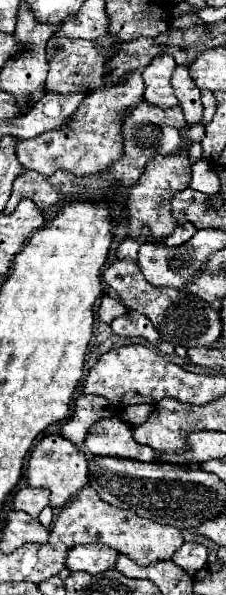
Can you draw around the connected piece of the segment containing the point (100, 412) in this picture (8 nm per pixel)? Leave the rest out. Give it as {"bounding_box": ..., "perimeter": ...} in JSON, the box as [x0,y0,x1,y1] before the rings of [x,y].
{"bounding_box":[62,395,116,445],"perimeter":[[[78,395],[74,401],[72,415],[62,425],[62,437],[70,439],[74,445],[82,445],[84,435],[88,433],[88,427],[92,427],[96,419],[104,419],[112,415],[116,415],[116,409],[104,397]]]}

